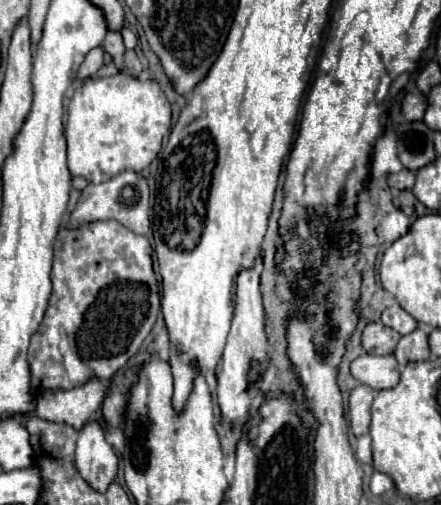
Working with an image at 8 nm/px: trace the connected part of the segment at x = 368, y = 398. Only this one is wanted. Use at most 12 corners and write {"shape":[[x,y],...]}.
{"shape":[[358,385],[350,393],[350,429],[356,437],[370,427],[374,391]]}

